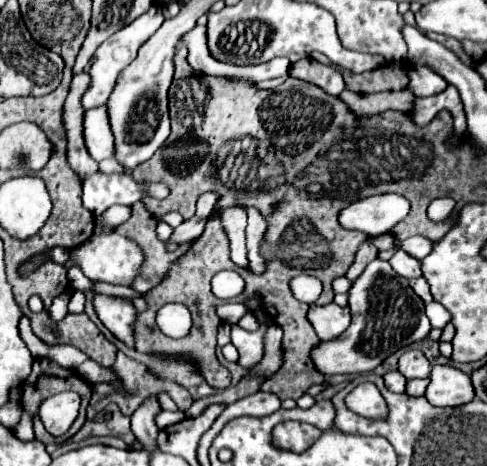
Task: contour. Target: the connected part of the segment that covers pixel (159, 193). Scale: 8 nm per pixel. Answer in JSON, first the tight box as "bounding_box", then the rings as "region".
{"bounding_box":[82,172,168,214],"region":[[[94,172],[90,178],[84,180],[82,204],[84,204],[84,208],[92,210],[92,214],[102,214],[112,204],[126,204],[126,206],[130,206],[130,204],[138,202],[144,194],[152,194],[154,198],[164,198],[164,196],[168,196],[168,188],[164,188],[162,184],[136,184],[130,174],[102,174],[102,172]]]}

